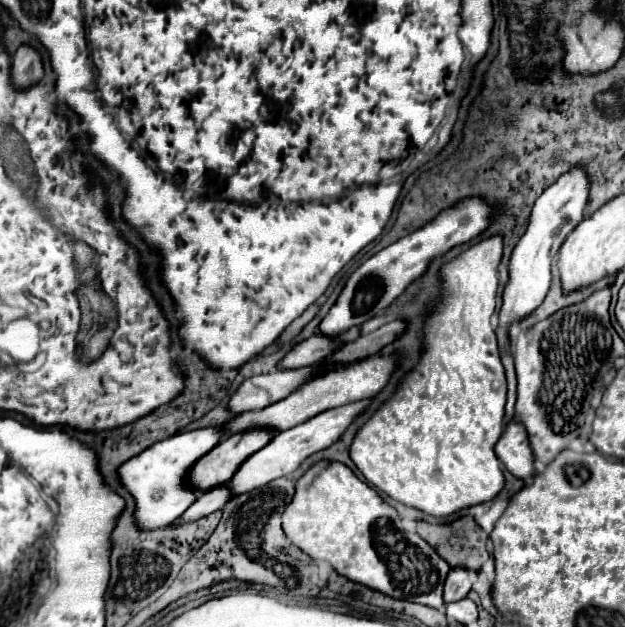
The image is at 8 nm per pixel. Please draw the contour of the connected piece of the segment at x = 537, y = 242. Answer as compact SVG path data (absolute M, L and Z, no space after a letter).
M574 168L568 174L562 174L558 182L546 188L544 194L536 200L530 222L528 222L528 230L512 252L510 268L508 268L510 280L504 288L504 304L502 304L500 320L496 328L498 350L500 350L500 358L506 370L506 378L508 378L508 400L506 400L504 424L508 424L514 418L514 404L516 404L516 370L514 370L514 360L512 360L514 356L512 356L510 330L516 322L522 322L526 316L530 316L530 312L534 312L534 308L538 308L542 300L546 298L546 292L550 288L550 278L552 278L550 276L552 260L558 254L566 236L574 230L574 226L582 222L586 194L588 194L588 178L586 178L586 172L582 172L582 168Z

